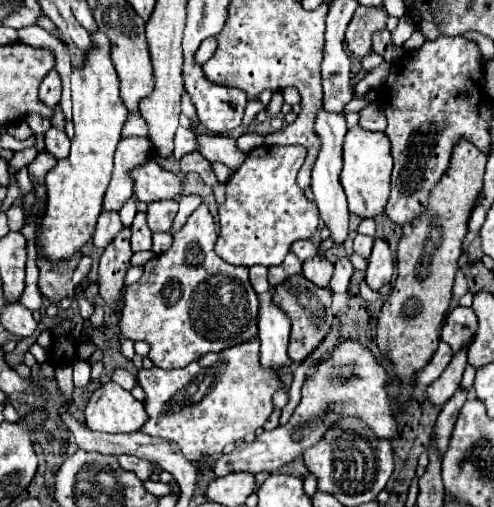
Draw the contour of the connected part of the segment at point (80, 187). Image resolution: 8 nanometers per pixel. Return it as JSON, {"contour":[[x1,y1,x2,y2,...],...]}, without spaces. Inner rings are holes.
{"contour":[[100,31,92,33,96,43,86,55,86,65,72,69,72,103,74,103,74,137,68,159,60,159,56,167,46,175,48,209,42,219,36,245,42,247,38,257,48,261,70,259,92,237,96,219,102,211,102,199,112,177,112,159,120,141,122,125,128,111,118,93,118,75,110,61,110,43]]}

